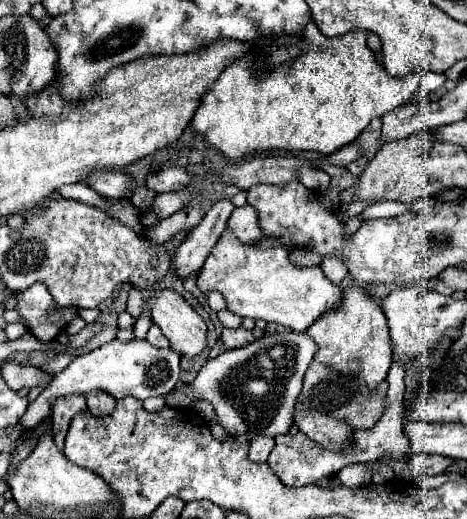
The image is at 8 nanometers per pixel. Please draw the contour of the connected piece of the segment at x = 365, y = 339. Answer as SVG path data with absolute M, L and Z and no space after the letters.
M350 286L342 290L340 304L330 312L322 314L306 334L318 344L318 352L314 360L346 374L358 374L368 384L368 388L376 388L388 374L392 364L390 336L386 326L386 316L376 304L376 300L362 290L360 286Z

